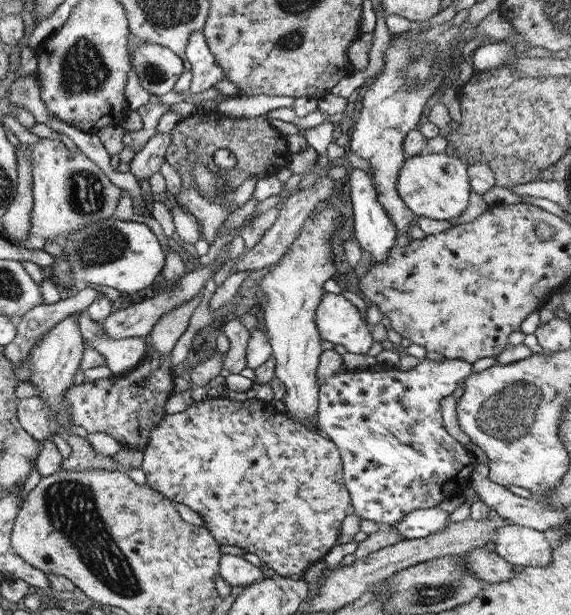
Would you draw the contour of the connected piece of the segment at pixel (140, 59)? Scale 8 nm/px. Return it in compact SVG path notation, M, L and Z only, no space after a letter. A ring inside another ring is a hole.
M127 38L131 69L137 73L141 87L150 95L164 95L173 91L182 73L187 71L186 61L166 45L148 41L136 45Z

